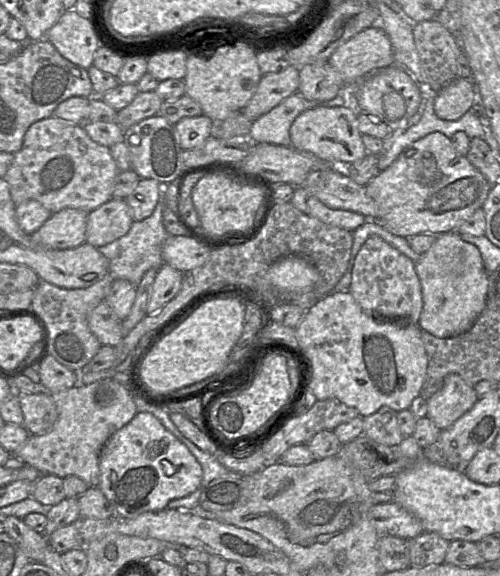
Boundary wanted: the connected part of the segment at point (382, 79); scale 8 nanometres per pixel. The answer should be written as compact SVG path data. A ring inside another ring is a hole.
M395 66L365 76L369 76L369 79L357 91L359 107L386 123L393 132L406 130L409 119L425 100L427 90L424 86L414 82L409 75ZM391 91L399 93L405 102L405 113L399 120L390 120L383 109L382 98Z

